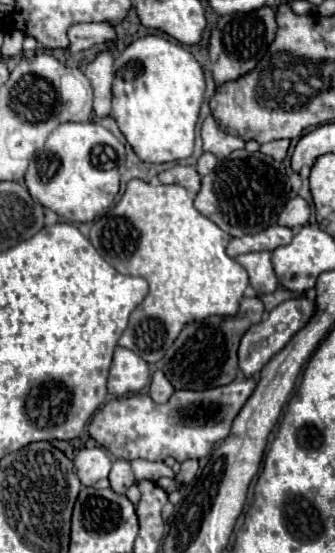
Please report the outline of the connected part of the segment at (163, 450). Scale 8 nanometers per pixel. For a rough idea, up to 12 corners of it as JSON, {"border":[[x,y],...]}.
{"border":[[254,378],[166,404],[108,400],[90,436],[124,460],[208,456]]}

